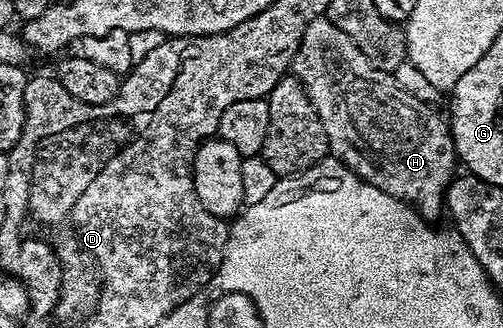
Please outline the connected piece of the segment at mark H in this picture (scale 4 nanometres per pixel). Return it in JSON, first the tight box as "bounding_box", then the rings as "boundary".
{"bounding_box":[291,17,459,221],"boundary":[[[328,17],[307,25],[307,33],[303,33],[303,41],[299,41],[299,49],[293,58],[291,74],[301,82],[323,121],[332,158],[351,169],[364,183],[375,185],[375,189],[383,189],[383,193],[414,207],[424,219],[437,221],[443,215],[445,192],[455,178],[453,166],[458,166],[459,160],[450,124],[446,116],[444,119],[436,111],[436,106],[407,93],[390,72],[375,69],[375,65],[363,57],[363,49],[359,49],[359,45],[355,45],[355,41],[351,41],[351,37]]]}

